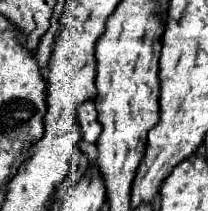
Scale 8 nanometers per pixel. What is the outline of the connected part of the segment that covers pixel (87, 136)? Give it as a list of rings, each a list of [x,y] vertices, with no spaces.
[[[88,101],[78,109],[78,121],[80,121],[80,129],[82,129],[82,139],[96,143],[102,127],[100,127],[100,121],[98,121],[98,115],[96,115],[94,101]]]

